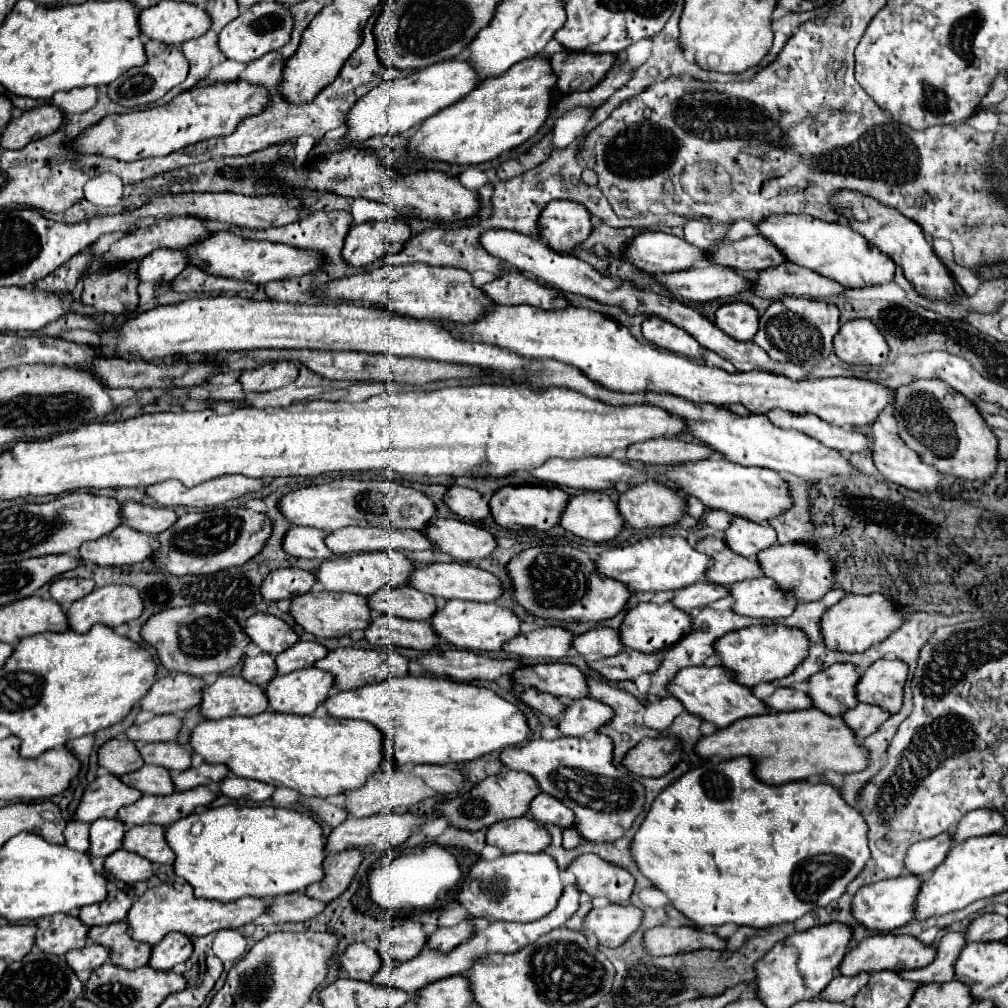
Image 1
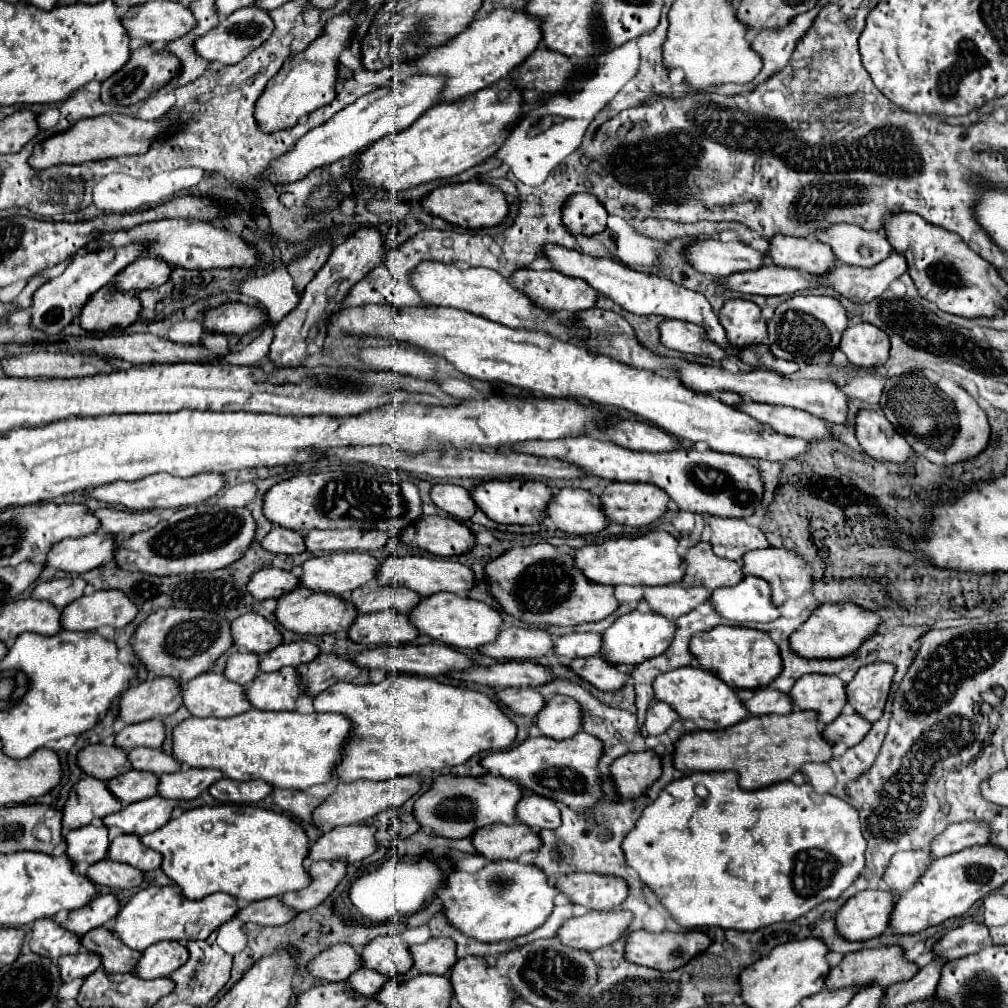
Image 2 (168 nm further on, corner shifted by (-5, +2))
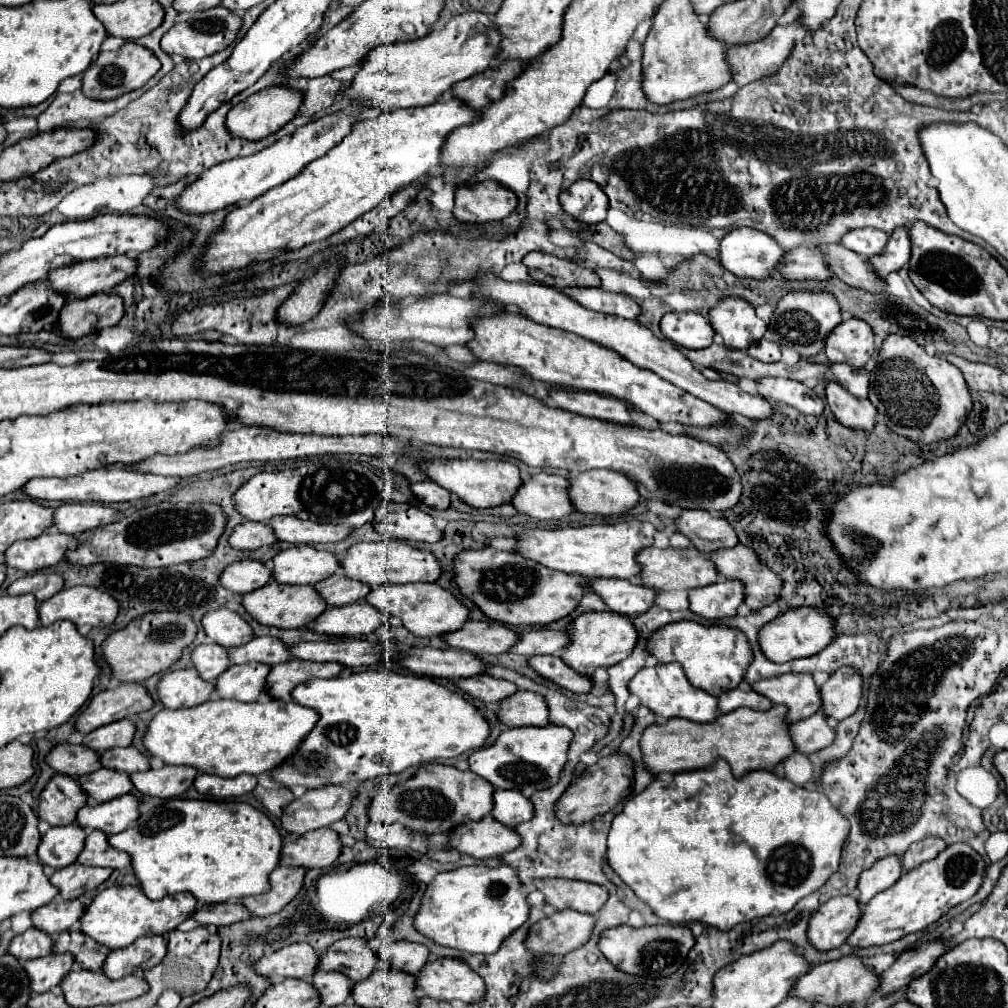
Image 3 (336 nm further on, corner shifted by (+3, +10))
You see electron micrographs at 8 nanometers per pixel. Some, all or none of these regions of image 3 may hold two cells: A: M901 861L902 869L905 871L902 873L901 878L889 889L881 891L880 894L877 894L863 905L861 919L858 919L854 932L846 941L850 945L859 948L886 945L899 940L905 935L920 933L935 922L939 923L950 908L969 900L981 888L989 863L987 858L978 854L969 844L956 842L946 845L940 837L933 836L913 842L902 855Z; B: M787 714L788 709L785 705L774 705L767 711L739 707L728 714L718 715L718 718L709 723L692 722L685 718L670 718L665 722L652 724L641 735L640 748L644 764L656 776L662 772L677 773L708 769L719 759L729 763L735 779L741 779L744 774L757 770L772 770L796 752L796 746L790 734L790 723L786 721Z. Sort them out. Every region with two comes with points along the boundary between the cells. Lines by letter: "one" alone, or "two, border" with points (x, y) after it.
A: two, border (946, 845), (931, 859), (925, 860), (905, 872)
B: one

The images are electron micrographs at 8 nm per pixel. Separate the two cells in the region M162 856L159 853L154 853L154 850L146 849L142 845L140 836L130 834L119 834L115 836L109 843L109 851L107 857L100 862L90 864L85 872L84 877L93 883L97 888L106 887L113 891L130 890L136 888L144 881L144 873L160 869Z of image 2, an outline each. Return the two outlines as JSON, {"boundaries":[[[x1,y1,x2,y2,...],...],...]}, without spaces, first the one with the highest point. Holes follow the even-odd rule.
{"boundaries":[[[130,834,115,836,109,843,107,857,109,861,132,866,143,873,160,869,162,861,161,854,142,845,140,836]],[[108,857,90,864,84,877,97,888,106,887,113,891,134,889,145,880,143,871,109,861]]]}

